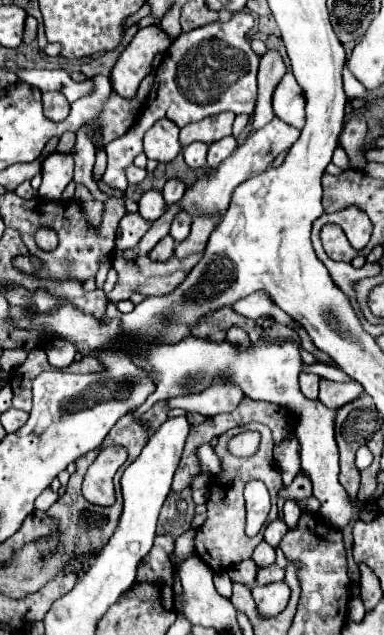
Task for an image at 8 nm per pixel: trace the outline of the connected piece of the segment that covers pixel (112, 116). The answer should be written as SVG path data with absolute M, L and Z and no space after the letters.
M154 71L140 83L138 95L134 99L130 99L130 101L118 97L116 93L112 93L112 97L106 103L104 111L98 115L100 117L98 125L102 127L102 135L104 135L102 143L104 145L114 141L114 139L118 139L118 137L122 137L128 131L128 127L132 127L132 123L134 123L132 109L138 109L146 101L152 81L154 81Z

